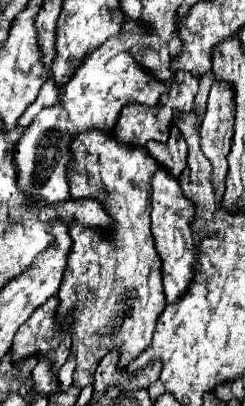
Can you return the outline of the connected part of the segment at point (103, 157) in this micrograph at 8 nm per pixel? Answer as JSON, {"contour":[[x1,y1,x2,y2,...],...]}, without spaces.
{"contour":[[81,132,71,140,71,164,69,164,69,188,71,196,85,198,95,196,105,204,115,220,115,228,111,240,105,240,99,232,83,228,81,224,71,224,69,234,73,238,73,248,67,256,67,270,63,276,63,284,59,288,59,310,57,324,61,326,71,312,71,324,67,328,73,344,71,354,77,358,77,368,73,372,73,386,85,388,93,382,93,370,101,362,101,358,119,348,119,370,123,370,131,360,135,360,149,344,155,332,155,324,165,308,165,294,161,284,161,260,153,244,149,212,151,212,151,176,157,168,155,158,147,152,147,148,135,148,135,144,119,144,111,132]]}

